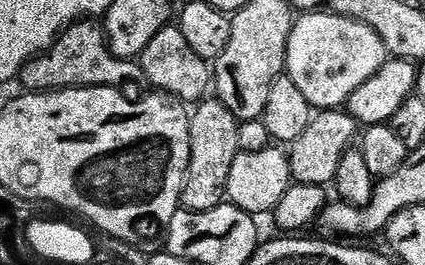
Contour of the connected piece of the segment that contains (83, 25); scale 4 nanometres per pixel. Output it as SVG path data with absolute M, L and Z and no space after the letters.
M83 18L65 28L62 35L41 56L22 68L20 81L27 93L56 92L59 88L117 88L122 84L142 84L141 63L114 56L106 41L106 29L97 19Z

